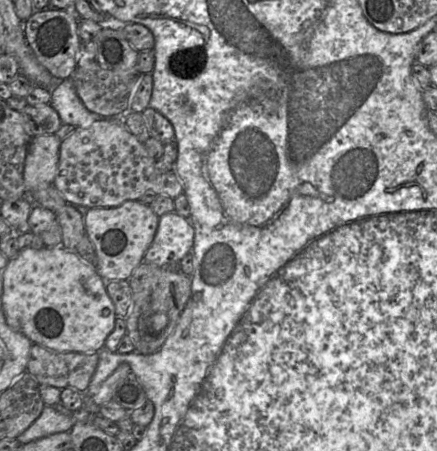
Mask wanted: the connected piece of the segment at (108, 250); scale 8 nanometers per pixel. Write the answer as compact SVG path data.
M128 200L116 207L89 208L84 213L86 234L96 252L96 269L105 282L129 279L135 268L144 261L158 223L159 216L150 205L140 200Z

